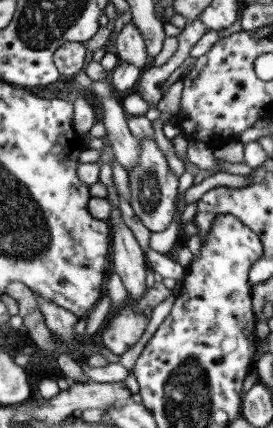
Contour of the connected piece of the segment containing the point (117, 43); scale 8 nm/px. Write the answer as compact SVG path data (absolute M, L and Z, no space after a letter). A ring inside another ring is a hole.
M131 23L122 25L113 40L112 49L117 59L142 71L150 61L140 32Z

